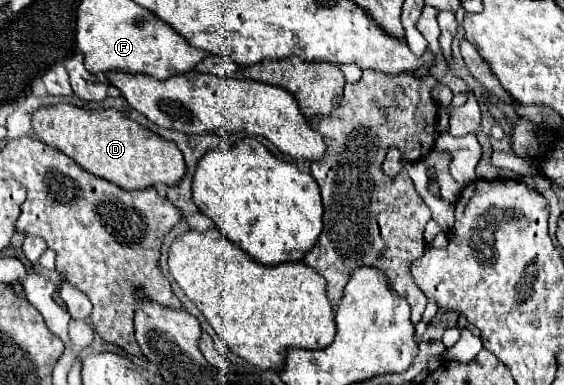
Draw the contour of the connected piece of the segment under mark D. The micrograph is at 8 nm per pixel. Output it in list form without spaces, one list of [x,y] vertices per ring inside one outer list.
[[[74,105],[40,107],[32,113],[34,133],[46,145],[72,157],[84,171],[122,189],[144,189],[156,183],[178,185],[186,173],[184,155],[172,143],[134,123],[116,109],[84,109]]]

